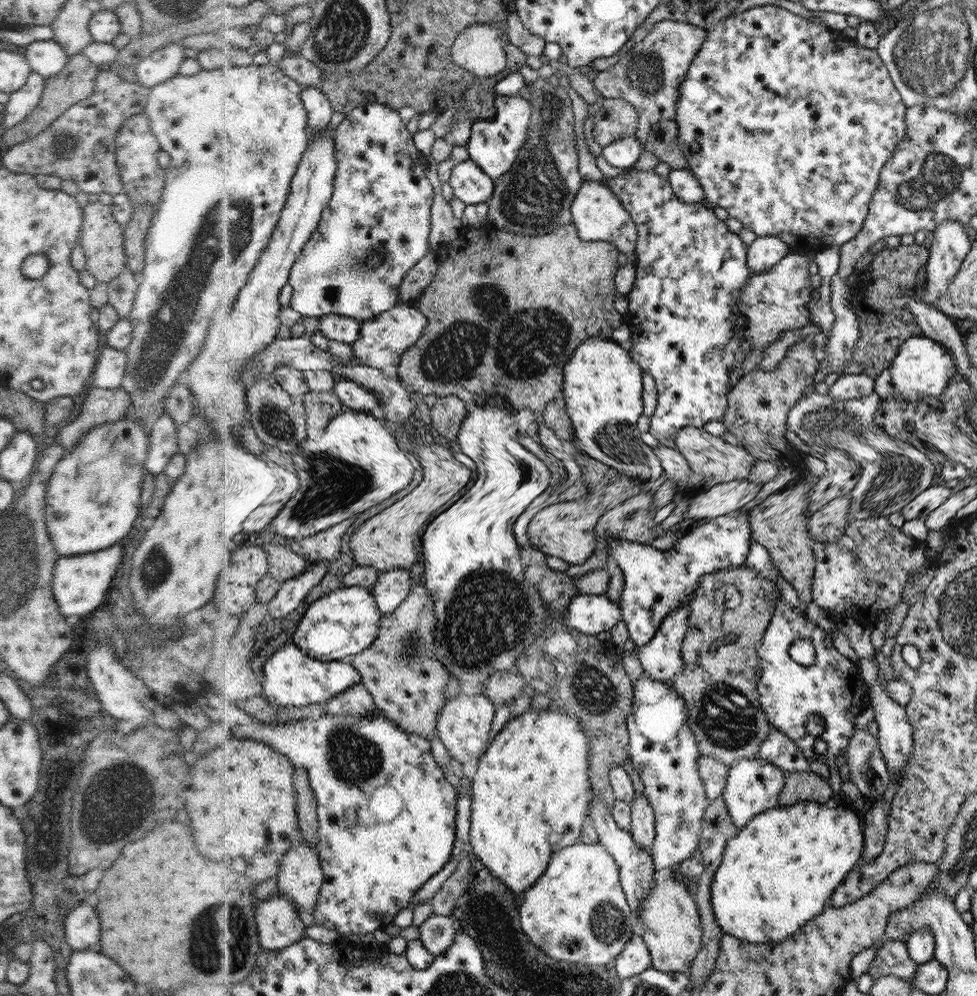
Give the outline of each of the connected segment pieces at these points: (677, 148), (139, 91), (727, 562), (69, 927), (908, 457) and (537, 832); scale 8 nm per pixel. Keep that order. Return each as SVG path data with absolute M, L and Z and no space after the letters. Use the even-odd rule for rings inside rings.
M675 119L661 120L652 124L651 132L643 143L643 148L652 152L659 162L670 165L671 169L684 169L688 166L688 160L684 156L680 136L678 136L678 124Z
M100 69L92 96L72 104L62 116L56 118L48 128L42 130L34 138L11 146L9 151L2 156L3 167L16 174L28 173L34 176L38 174L55 174L61 180L70 179L76 183L81 191L87 192L93 198L100 192L107 192L112 196L116 196L116 194L123 192L122 175L120 175L120 167L116 163L118 130L128 118L132 118L132 116L136 116L136 114L140 114L145 110L148 96L150 96L150 89L139 84L137 80L129 82L112 69Z
M738 509L698 524L675 542L670 550L657 550L650 545L620 541L620 538L608 539L609 553L616 559L624 577L619 602L622 618L635 650L638 650L652 640L668 614L678 610L682 602L688 602L704 574L744 565L753 538L748 511Z
M88 902L76 906L65 919L66 942L73 951L90 950L100 942L100 922L94 906Z
M817 390L803 398L796 404L789 413L788 427L796 431L800 439L811 445L813 448L822 450L826 447L838 447L842 449L848 457L852 457L856 463L862 465L862 476L855 490L849 493L850 510L848 514L851 519L872 519L888 517L890 514L898 513L906 508L908 502L912 502L924 490L930 489L932 480L936 476L934 462L926 458L918 448L910 446L908 442L902 442L898 438L892 438L886 434L878 424L876 424L875 414L878 412L881 397L876 392L868 394L868 397L859 400L834 401L829 399L828 394L820 394Z
M555 704L550 705L546 710L536 710L534 708L526 709L526 712L512 719L509 719L500 734L496 736L492 742L491 748L483 757L479 765L479 770L473 775L471 780L471 818L469 823L469 843L471 850L476 858L496 876L500 878L508 888L512 888L516 894L522 894L528 891L544 874L544 870L548 868L550 856L558 850L562 850L568 846L572 846L580 836L582 830L582 822L586 816L586 806L591 802L591 786L590 786L590 742L588 734L584 732L584 728L580 726L578 718L574 714L568 714L564 710L558 708Z

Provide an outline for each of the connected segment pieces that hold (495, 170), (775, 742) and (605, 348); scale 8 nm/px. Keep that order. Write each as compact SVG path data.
M519 94L498 95L494 99L493 116L472 122L468 141L469 159L473 160L486 175L496 180L507 173L516 162L516 155L528 140L531 124L532 104Z
M770 725L767 741L759 750L758 757L779 766L786 774L810 771L809 761L800 751L800 747L774 725Z
M592 336L575 349L574 356L567 362L563 369L563 388L561 396L572 427L574 427L574 441L576 450L594 457L610 467L614 467L620 475L638 477L643 481L656 480L662 476L664 467L660 460L654 456L652 448L648 448L640 440L640 432L636 432L636 420L642 414L642 369L639 363L628 354L625 345L618 344L610 339Z

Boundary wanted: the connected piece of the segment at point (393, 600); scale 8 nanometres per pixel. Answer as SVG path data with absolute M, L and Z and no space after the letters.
M407 568L381 573L373 592L376 595L376 601L380 603L382 616L394 613L410 596L412 580L414 580L412 572Z

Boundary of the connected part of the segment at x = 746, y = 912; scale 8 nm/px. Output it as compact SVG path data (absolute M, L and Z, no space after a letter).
M840 800L835 808L828 808L828 804L834 805L833 801L826 804L798 801L793 806L766 810L727 842L711 885L712 911L724 932L756 944L783 941L806 921L822 913L824 904L828 904L832 894L843 885L846 874L860 860L864 848L865 822L856 810L857 805L846 800Z

